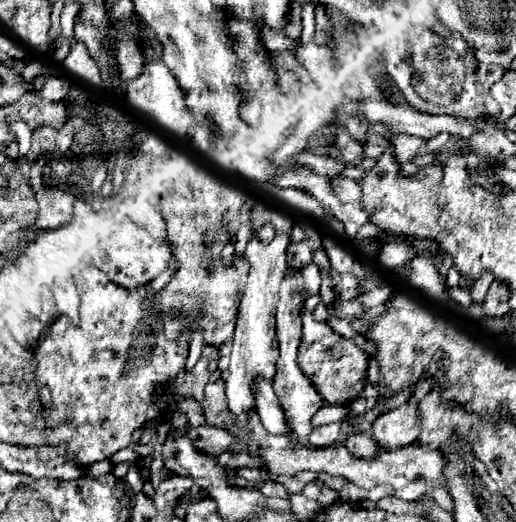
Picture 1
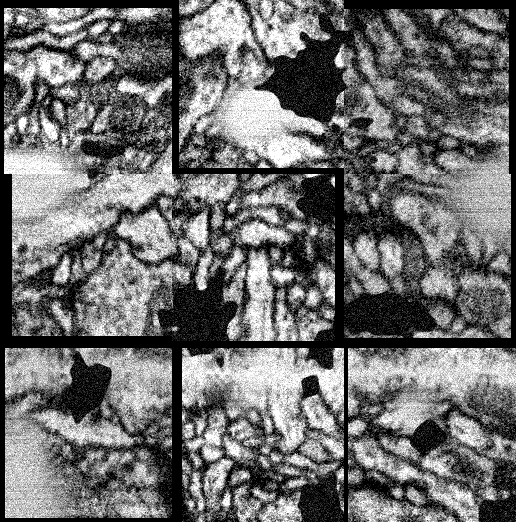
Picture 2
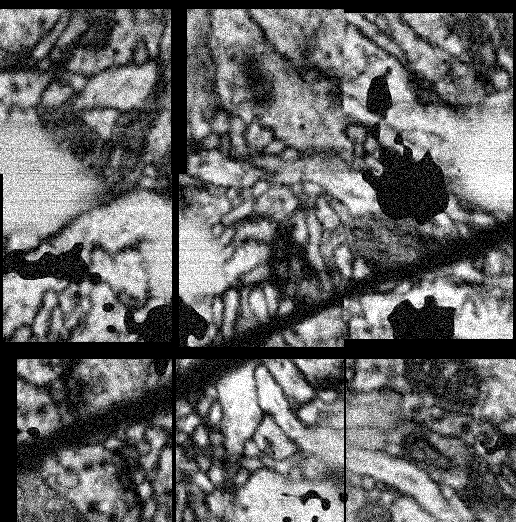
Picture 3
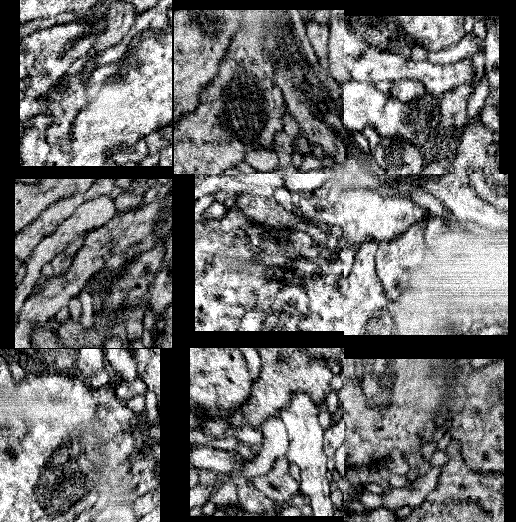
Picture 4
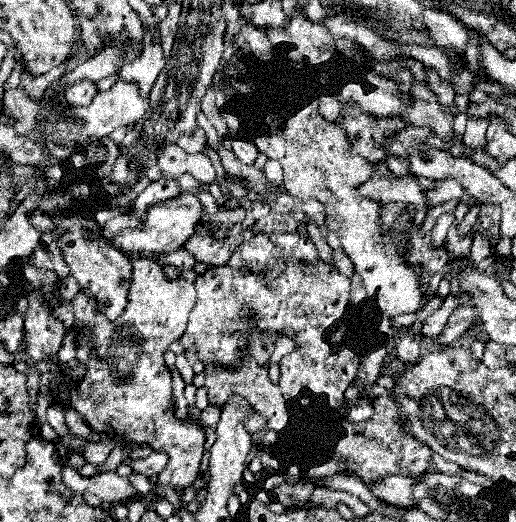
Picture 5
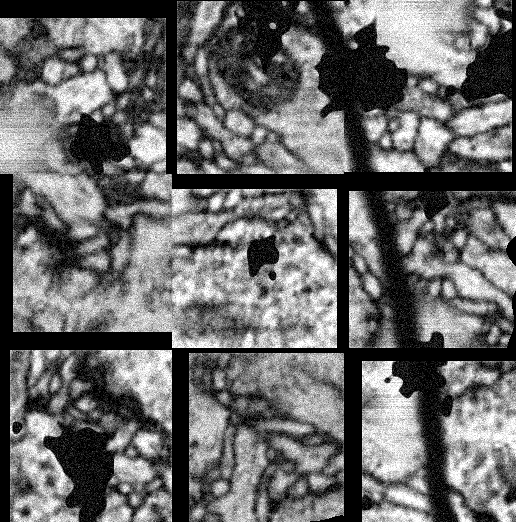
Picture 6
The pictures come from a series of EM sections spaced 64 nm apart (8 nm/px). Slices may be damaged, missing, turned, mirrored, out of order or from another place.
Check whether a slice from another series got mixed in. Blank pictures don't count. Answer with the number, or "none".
none

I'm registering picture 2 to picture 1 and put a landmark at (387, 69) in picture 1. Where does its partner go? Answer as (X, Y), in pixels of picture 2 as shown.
(425, 54)

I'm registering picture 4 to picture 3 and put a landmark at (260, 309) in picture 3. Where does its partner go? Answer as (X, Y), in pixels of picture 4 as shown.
(289, 311)

